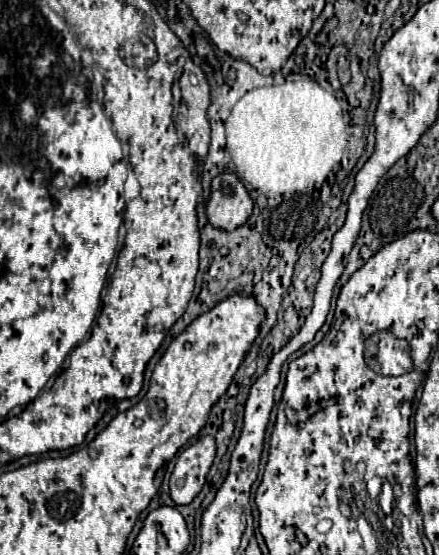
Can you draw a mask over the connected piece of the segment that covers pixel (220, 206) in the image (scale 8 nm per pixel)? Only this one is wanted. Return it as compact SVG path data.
M235 173L217 175L211 183L209 201L205 203L207 221L217 229L233 231L241 227L251 213L253 201L243 183L237 179L237 175Z

